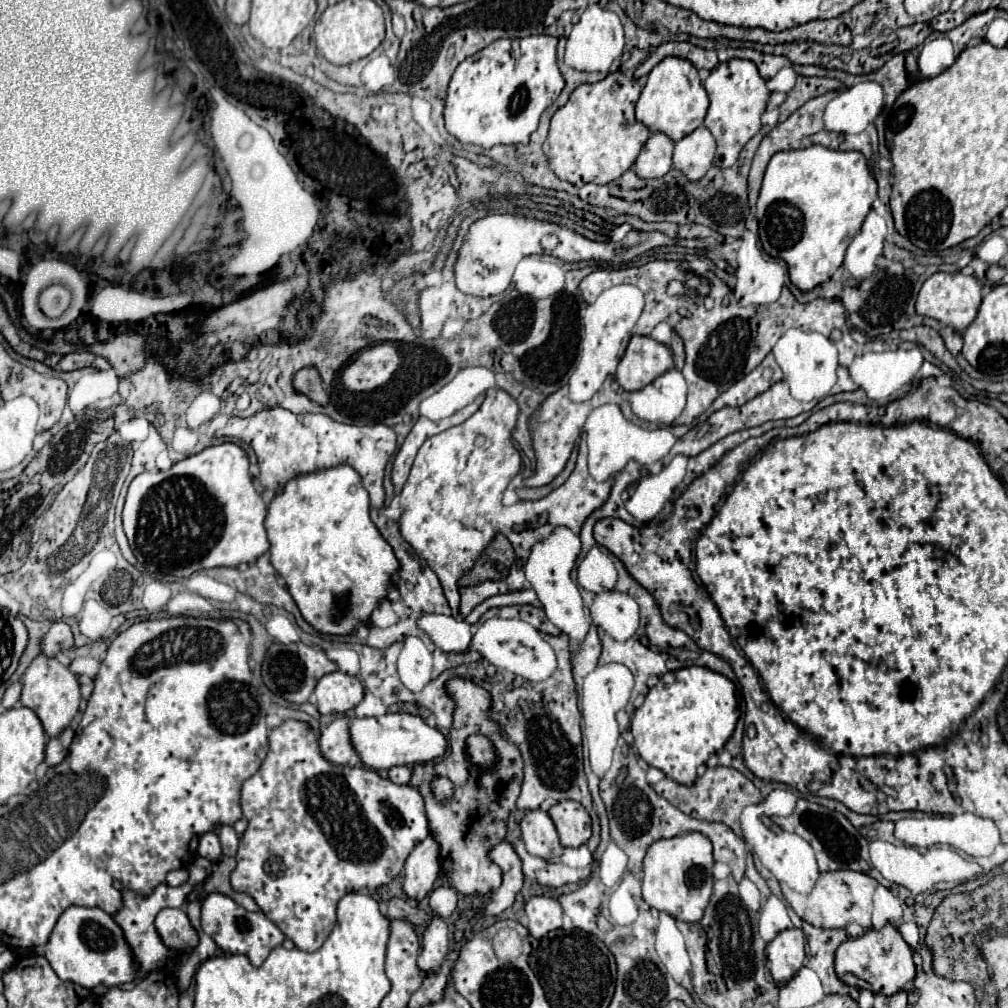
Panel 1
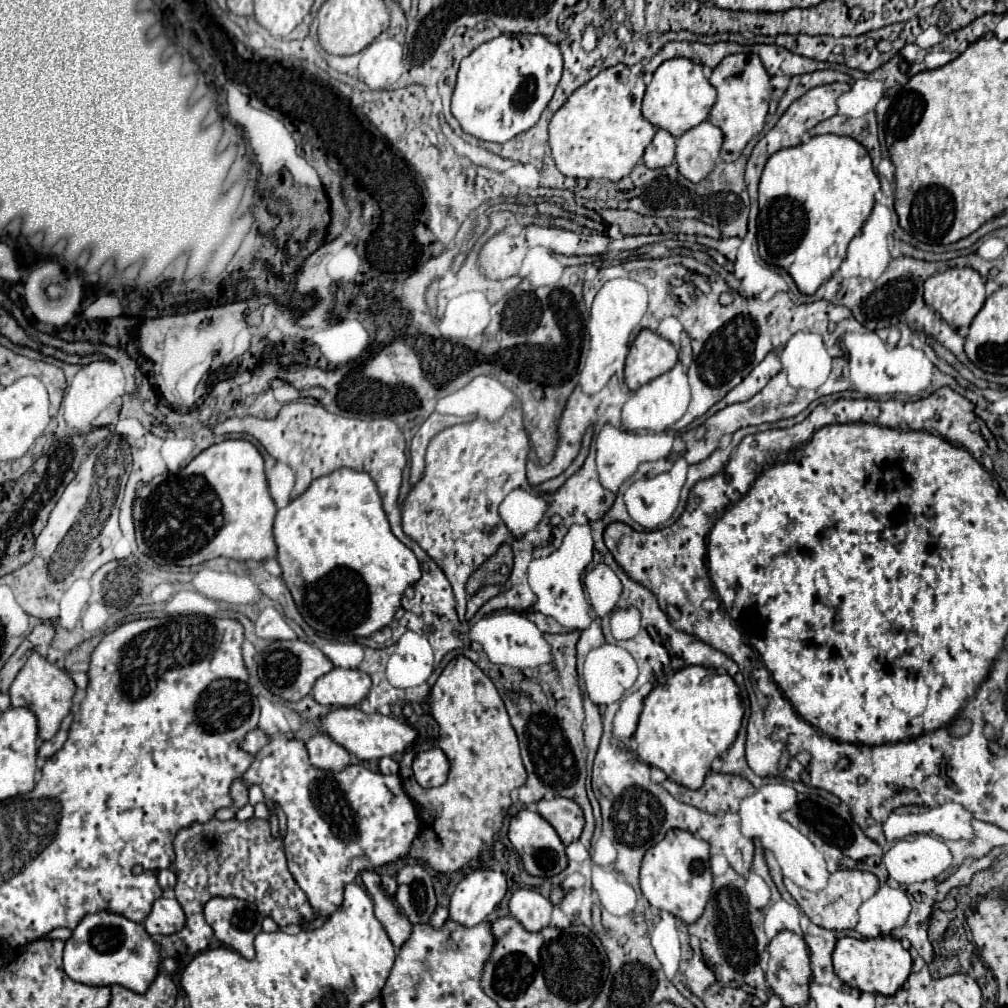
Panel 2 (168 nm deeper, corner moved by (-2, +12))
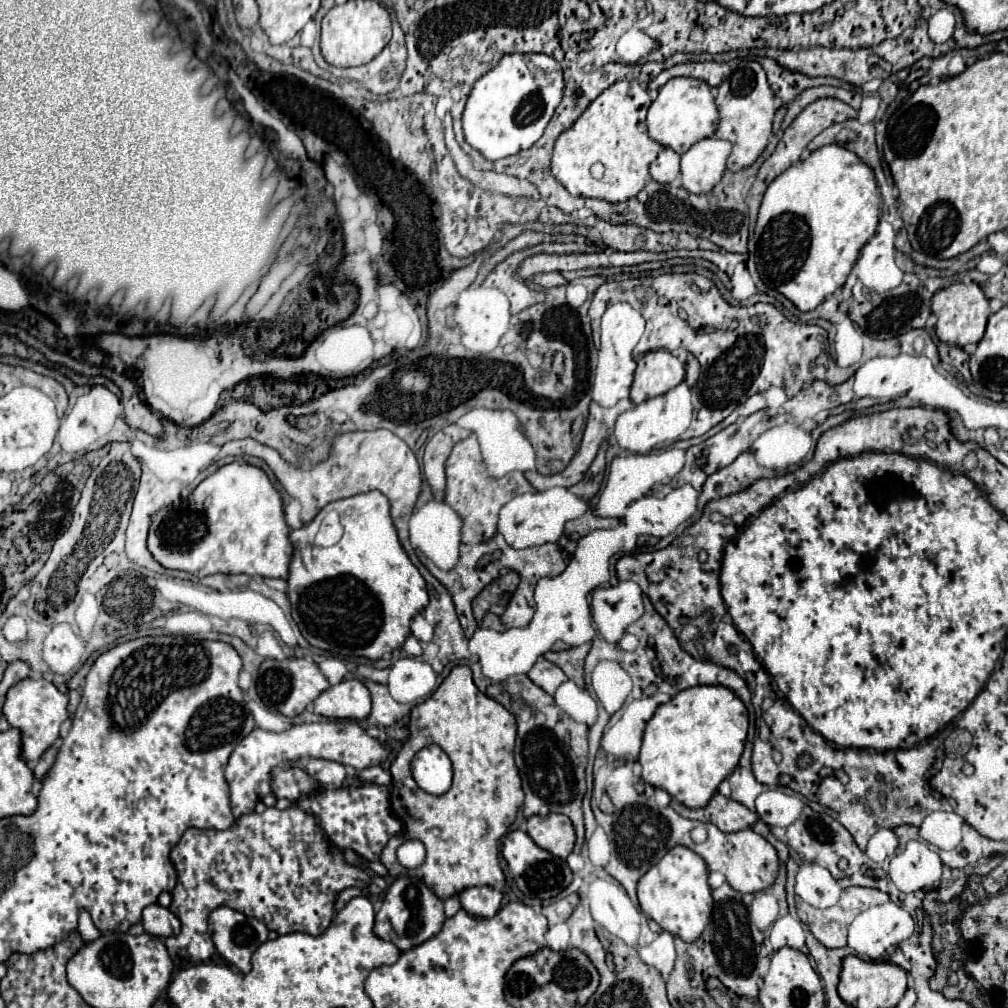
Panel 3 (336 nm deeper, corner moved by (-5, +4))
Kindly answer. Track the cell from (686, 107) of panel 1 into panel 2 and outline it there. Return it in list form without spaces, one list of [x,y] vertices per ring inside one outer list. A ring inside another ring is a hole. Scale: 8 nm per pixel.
[[[676,57],[676,59],[664,61],[656,69],[652,83],[646,87],[642,115],[654,127],[666,129],[670,135],[680,137],[688,129],[692,129],[708,119],[708,113],[710,113],[714,101],[716,101],[716,89],[704,77],[702,67],[688,59]]]

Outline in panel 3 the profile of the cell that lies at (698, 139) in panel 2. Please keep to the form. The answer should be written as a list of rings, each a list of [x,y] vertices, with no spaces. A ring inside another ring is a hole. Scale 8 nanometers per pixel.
[[[717,137],[697,141],[681,155],[683,187],[689,193],[709,193],[725,171],[725,161],[731,153],[731,143]]]

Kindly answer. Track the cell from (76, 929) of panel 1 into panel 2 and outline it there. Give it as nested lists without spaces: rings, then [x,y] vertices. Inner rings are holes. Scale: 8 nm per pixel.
[[[108,911],[86,915],[64,947],[64,971],[72,981],[92,987],[122,985],[134,993],[146,993],[160,973],[160,947],[146,933],[142,923],[132,923]]]

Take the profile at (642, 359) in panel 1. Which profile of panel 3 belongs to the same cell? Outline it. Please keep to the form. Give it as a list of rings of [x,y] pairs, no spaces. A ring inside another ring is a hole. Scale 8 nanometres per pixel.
[[[667,349],[649,351],[637,361],[635,379],[631,385],[631,401],[643,403],[645,399],[667,393],[685,379],[685,365]]]

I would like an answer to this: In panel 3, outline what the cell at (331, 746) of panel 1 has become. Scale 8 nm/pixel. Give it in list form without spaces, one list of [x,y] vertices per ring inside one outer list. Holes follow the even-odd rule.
[[[309,759],[307,773],[327,787],[341,787],[347,777],[345,765],[335,761],[325,761],[325,759]]]

